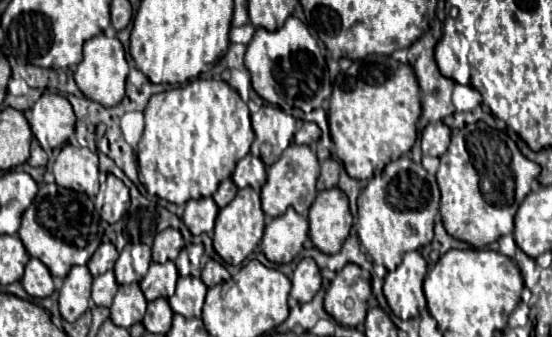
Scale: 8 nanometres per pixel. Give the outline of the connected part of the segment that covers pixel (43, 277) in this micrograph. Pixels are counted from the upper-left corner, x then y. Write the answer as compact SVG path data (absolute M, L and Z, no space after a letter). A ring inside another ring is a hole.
M30 258L26 272L22 276L22 286L34 298L46 298L54 292L52 274L38 258Z

